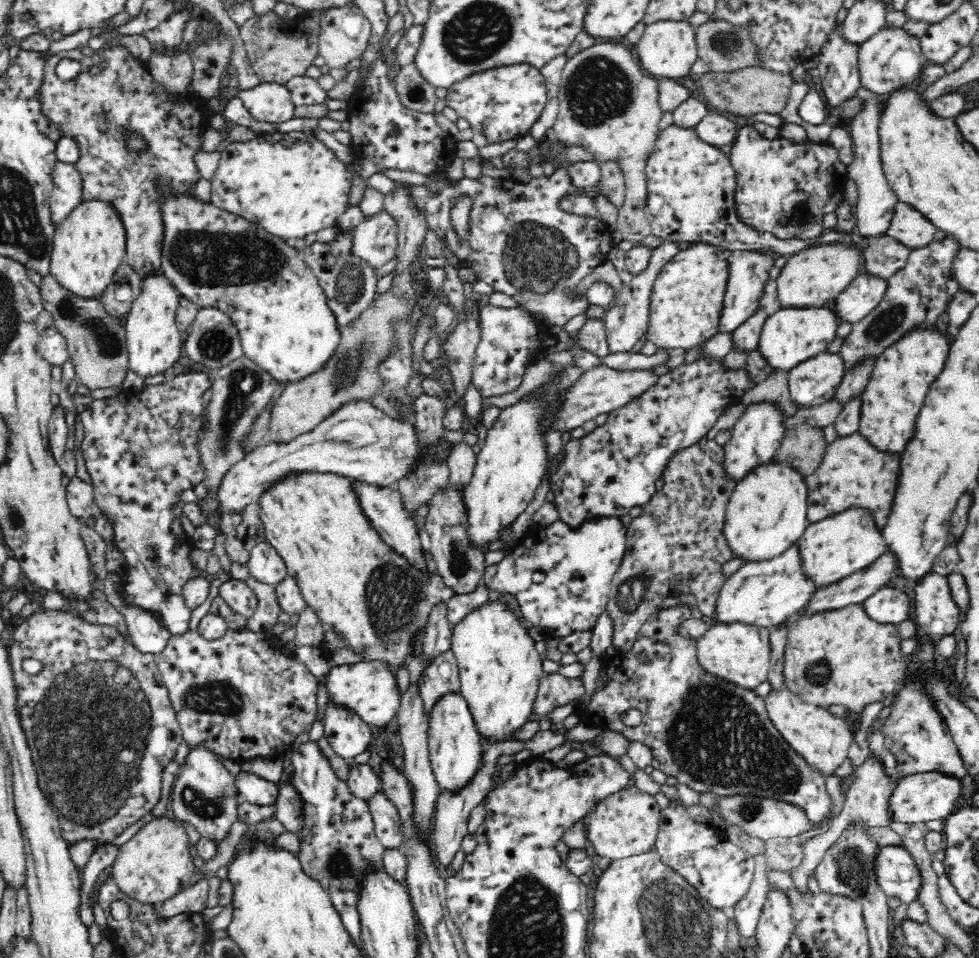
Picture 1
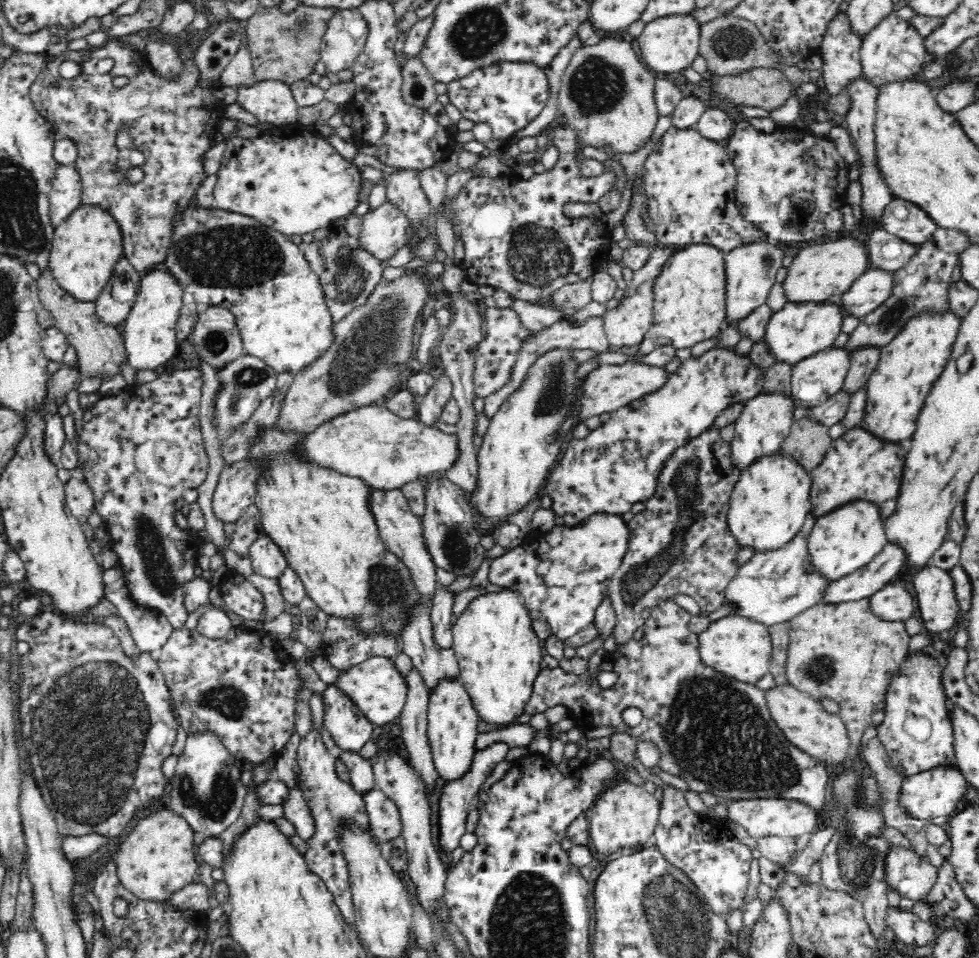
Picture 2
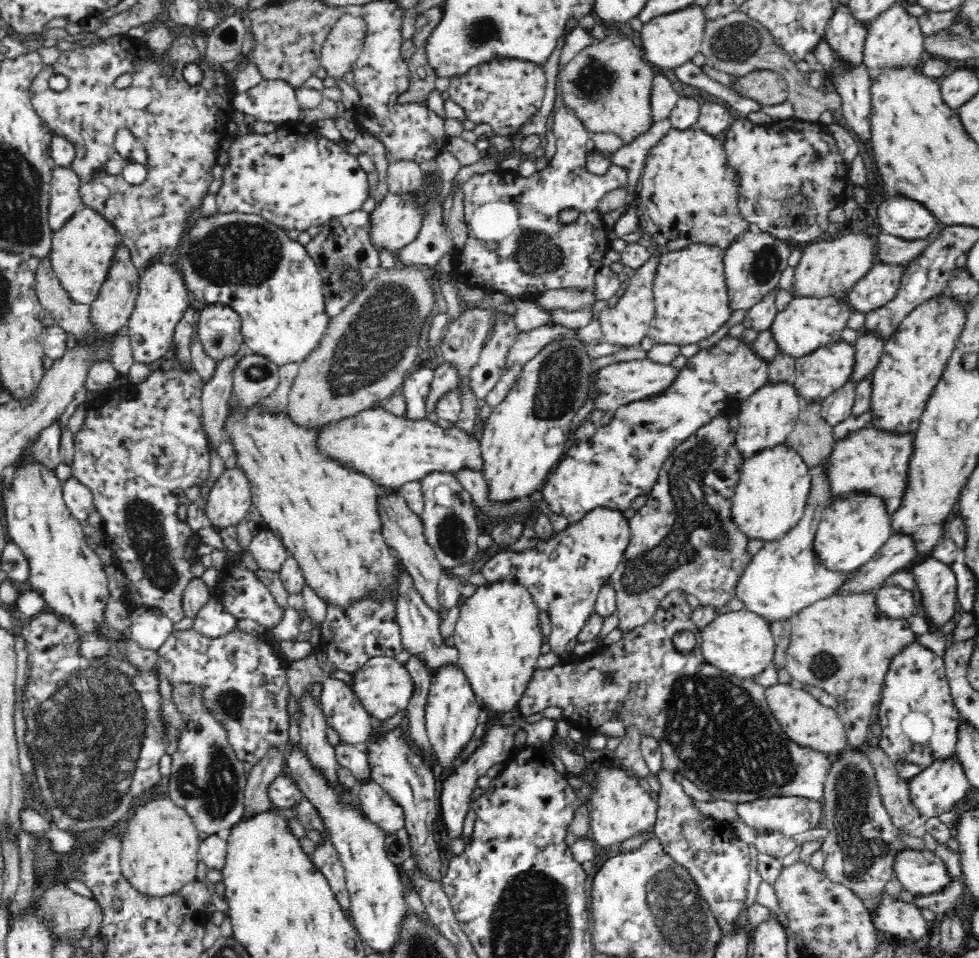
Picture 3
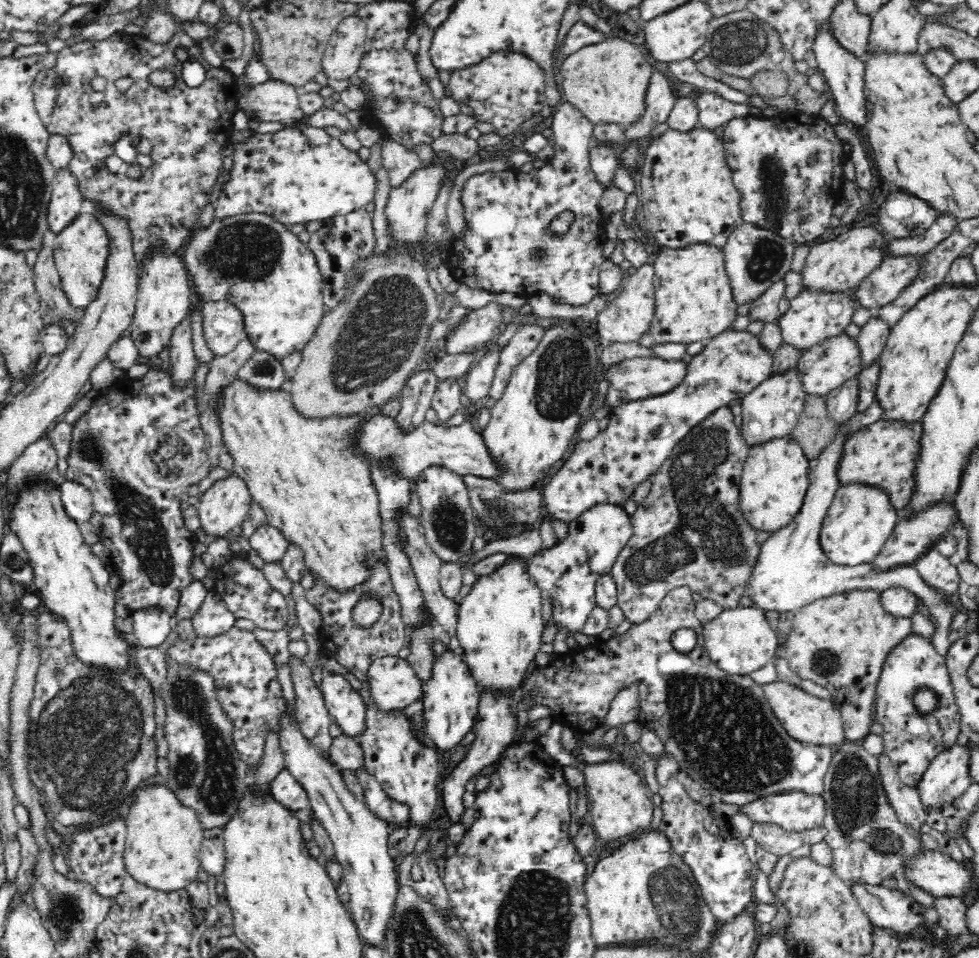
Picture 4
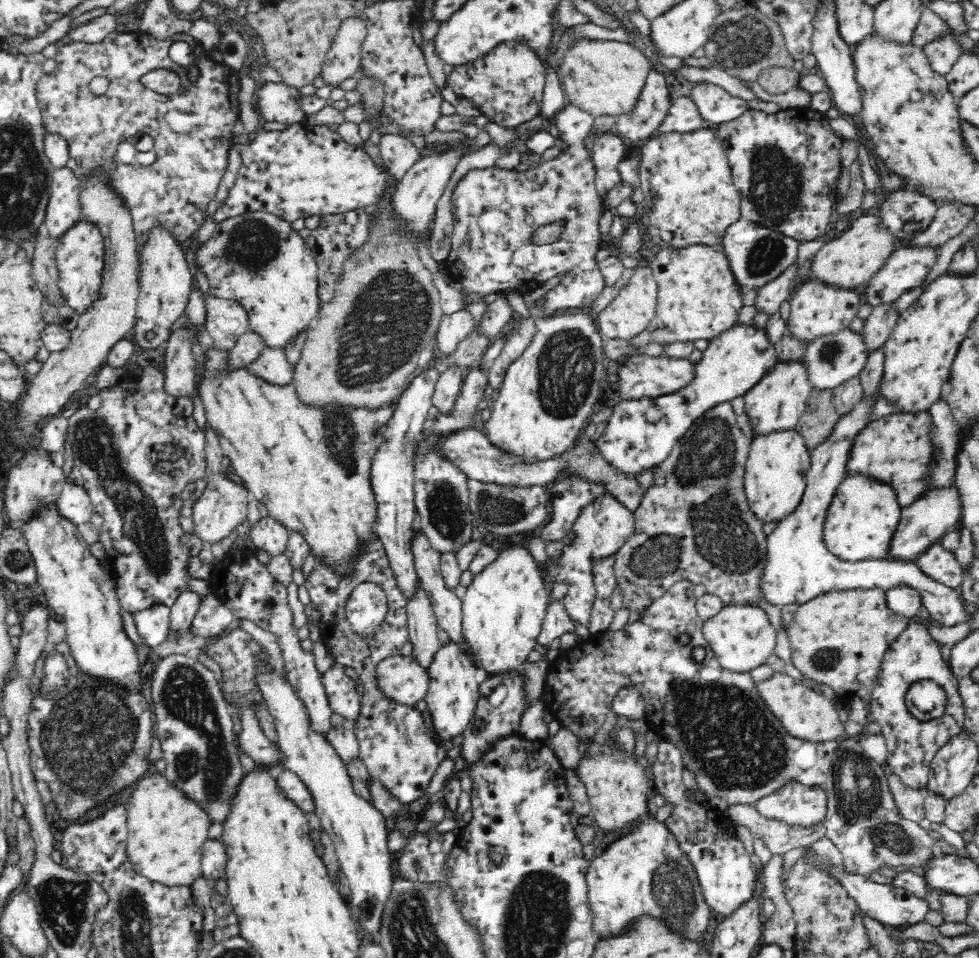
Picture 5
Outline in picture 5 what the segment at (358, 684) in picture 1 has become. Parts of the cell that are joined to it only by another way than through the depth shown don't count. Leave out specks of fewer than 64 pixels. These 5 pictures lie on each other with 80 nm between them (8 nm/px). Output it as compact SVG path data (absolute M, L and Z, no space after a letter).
M412 655L386 658L376 666L376 675L386 696L402 704L414 705L425 700L430 690L429 669Z

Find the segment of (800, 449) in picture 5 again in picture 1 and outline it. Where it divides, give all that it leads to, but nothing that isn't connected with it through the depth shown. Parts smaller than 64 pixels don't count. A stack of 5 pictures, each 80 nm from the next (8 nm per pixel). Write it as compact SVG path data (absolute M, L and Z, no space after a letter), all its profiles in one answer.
M771 460L754 467L754 470L737 482L725 511L724 533L734 551L733 556L743 558L745 562L772 558L797 543L811 524L807 514L808 494L805 477L797 467L792 467L789 463Z

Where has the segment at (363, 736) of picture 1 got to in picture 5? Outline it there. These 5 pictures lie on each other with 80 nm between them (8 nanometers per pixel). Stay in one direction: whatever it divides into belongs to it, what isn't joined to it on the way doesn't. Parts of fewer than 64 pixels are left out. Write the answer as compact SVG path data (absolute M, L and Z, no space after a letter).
M335 662L322 676L320 681L324 685L324 691L332 712L346 717L347 724L356 723L360 712L358 699L358 684L346 675L344 665Z

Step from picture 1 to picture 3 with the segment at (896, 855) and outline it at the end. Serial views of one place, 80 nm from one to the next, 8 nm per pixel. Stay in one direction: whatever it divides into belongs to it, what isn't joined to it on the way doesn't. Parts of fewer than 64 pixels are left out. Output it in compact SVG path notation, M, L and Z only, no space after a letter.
M908 849L897 856L894 874L902 888L913 895L936 894L952 884L950 868L938 853Z

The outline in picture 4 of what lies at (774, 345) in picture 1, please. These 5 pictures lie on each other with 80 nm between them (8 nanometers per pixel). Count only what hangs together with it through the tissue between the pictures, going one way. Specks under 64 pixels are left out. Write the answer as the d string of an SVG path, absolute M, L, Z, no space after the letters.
M802 288L798 296L794 296L789 302L788 310L778 318L783 342L806 350L825 338L838 336L845 332L846 326L852 322L854 312L860 308L858 300L843 294L842 291Z

